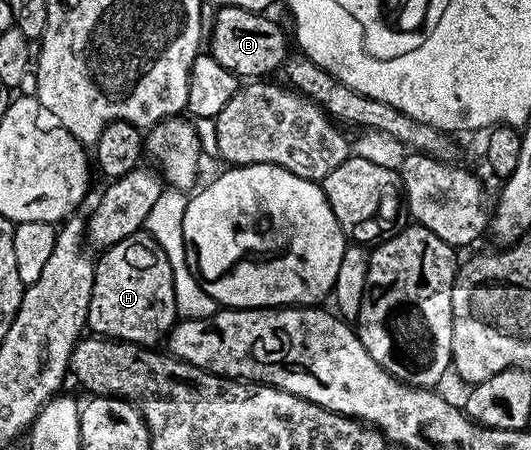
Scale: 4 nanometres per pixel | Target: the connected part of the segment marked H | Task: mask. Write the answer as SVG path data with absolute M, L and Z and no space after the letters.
M139 230L131 237L123 237L123 241L104 248L100 255L93 269L88 330L94 336L120 339L122 343L157 345L160 339L162 342L179 319L175 305L175 281L171 273L171 261L167 261L167 253L163 253L163 249L149 234Z

